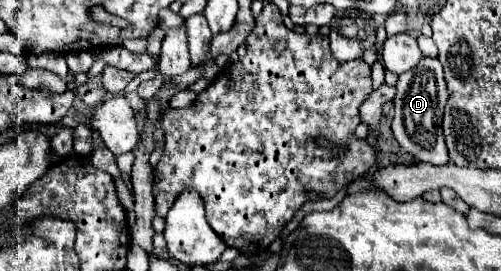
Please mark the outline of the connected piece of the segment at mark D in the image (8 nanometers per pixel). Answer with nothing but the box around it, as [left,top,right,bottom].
[393,58,447,166]

